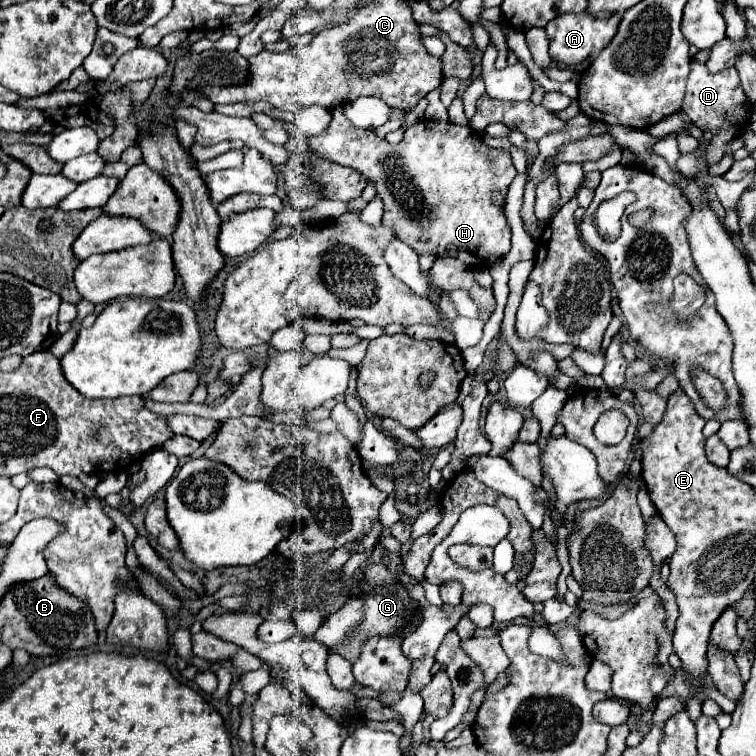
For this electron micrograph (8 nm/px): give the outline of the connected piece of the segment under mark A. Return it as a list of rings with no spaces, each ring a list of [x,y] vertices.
[[[588,12],[580,14],[562,14],[560,18],[554,18],[548,22],[546,32],[548,32],[548,42],[550,42],[550,58],[554,62],[562,62],[568,66],[580,64],[582,60],[590,58],[590,54],[600,52],[608,42],[614,38],[616,30],[620,24],[620,16],[614,14],[610,18],[594,18]]]

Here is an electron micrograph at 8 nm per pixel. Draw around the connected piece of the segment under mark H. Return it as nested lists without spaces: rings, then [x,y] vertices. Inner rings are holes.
[[[342,106],[332,108],[332,124],[320,134],[308,140],[310,150],[322,158],[354,168],[364,174],[366,180],[376,184],[376,192],[384,202],[382,224],[390,226],[396,236],[408,242],[416,252],[430,254],[434,258],[454,256],[466,264],[484,264],[492,258],[502,258],[510,250],[510,226],[504,212],[492,202],[492,194],[506,194],[516,176],[512,156],[506,150],[490,148],[480,136],[474,136],[468,126],[456,126],[452,122],[420,120],[406,128],[400,144],[388,144],[380,140],[372,130],[356,128],[342,112]]]

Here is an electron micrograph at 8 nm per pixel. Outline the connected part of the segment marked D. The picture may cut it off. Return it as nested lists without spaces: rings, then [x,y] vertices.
[[[702,62],[690,64],[690,76],[688,76],[688,86],[686,86],[686,96],[682,100],[682,110],[692,118],[692,122],[700,130],[714,134],[710,144],[706,146],[708,164],[716,164],[722,160],[726,146],[740,134],[740,132],[734,132],[734,128],[742,122],[748,122],[752,116],[752,106],[742,90],[742,84],[734,66],[718,74],[710,74],[706,64]]]

